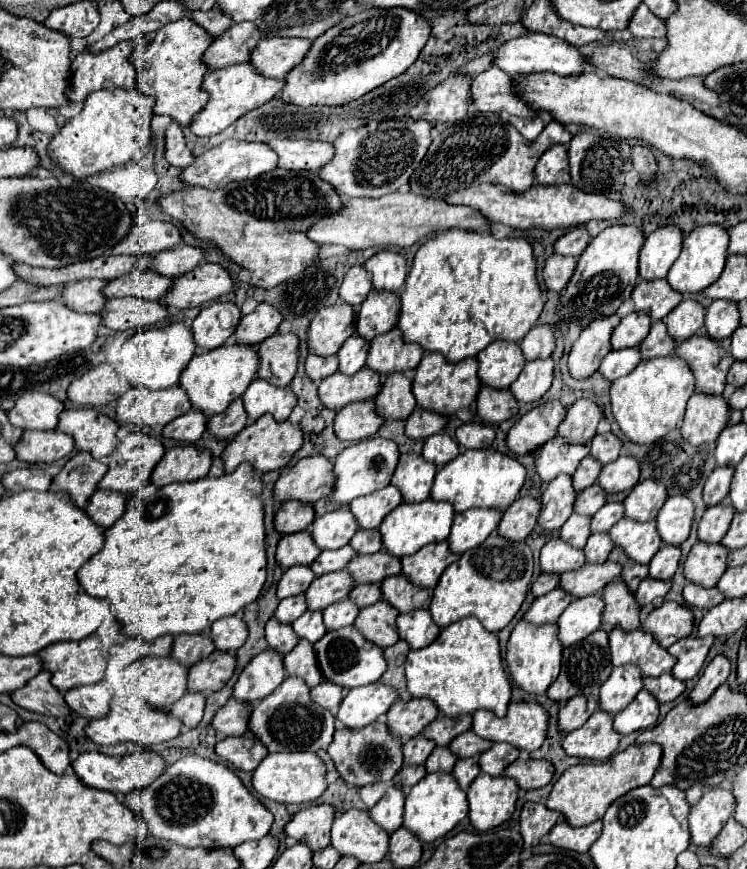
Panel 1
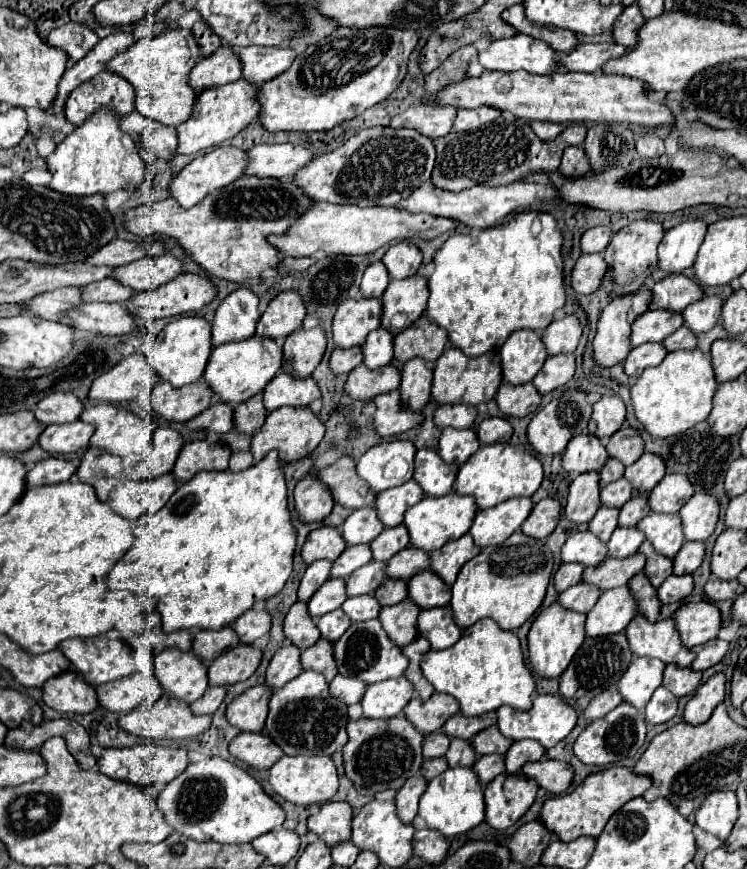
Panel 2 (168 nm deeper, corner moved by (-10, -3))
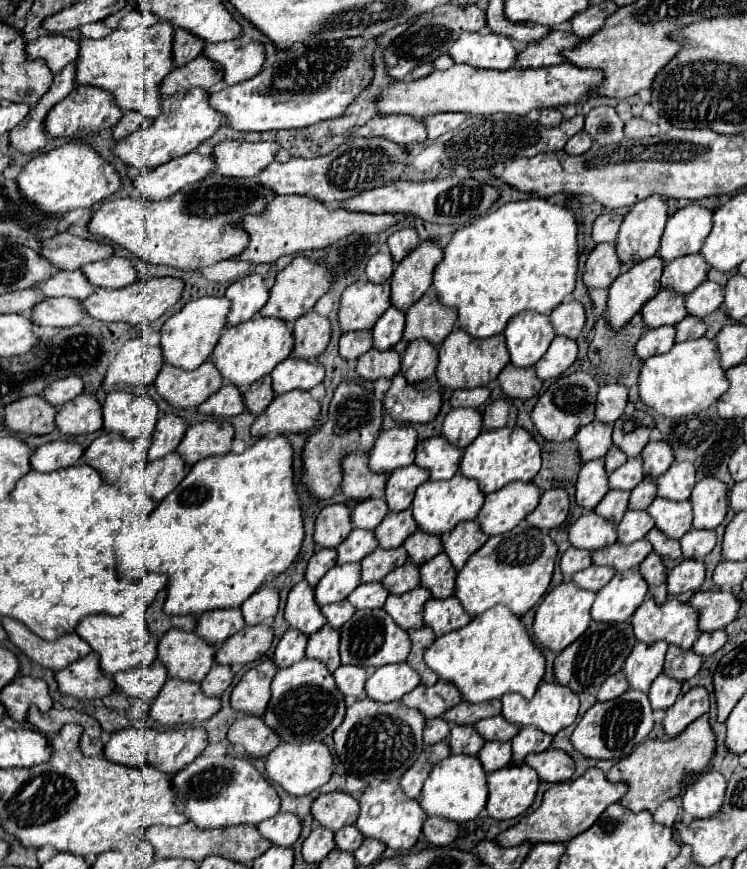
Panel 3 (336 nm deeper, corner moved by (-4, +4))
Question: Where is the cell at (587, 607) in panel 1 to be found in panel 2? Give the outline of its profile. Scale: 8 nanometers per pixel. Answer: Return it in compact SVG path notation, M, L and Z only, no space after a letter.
M619 586L607 590L599 596L597 604L587 612L585 634L595 638L623 632L633 616L635 616L635 602L633 596L629 594L629 588Z

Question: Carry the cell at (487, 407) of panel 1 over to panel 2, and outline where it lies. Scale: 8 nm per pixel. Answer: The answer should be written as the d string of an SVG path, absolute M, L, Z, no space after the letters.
M527 382L523 386L501 384L495 400L497 400L497 406L503 412L503 416L523 418L523 416L529 416L531 412L537 410L537 406L541 402L541 396L531 382Z

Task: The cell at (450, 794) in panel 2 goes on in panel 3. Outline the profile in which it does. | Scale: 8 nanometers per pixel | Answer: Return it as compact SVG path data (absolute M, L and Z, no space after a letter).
M449 755L439 761L423 785L419 803L429 817L437 815L457 823L475 819L487 803L487 773L483 771L481 761L471 755Z

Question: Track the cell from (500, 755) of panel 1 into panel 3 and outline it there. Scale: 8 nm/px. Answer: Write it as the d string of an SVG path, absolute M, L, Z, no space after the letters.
M533 725L521 727L517 737L511 739L511 743L513 743L513 763L521 763L523 757L529 755L529 753L547 751L551 741L553 741L553 735L547 735L541 729L535 729Z

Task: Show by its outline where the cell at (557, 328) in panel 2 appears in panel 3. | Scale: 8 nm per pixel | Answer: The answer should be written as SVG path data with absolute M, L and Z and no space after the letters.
M575 299L563 301L551 313L551 323L553 323L557 335L565 335L569 339L577 339L579 337L581 329L585 327L585 321L587 321L585 307L579 301L575 301Z

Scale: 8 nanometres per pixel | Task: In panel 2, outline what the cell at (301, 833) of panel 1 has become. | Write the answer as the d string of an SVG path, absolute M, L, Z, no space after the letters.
M327 802L319 808L317 814L311 814L307 818L307 828L309 832L317 834L329 848L333 848L339 842L345 842L351 838L351 816L353 816L353 808L347 802Z

